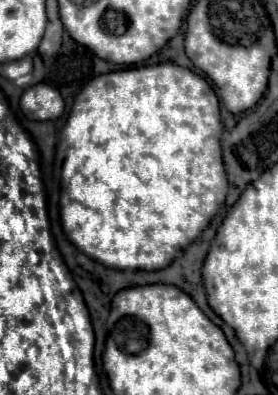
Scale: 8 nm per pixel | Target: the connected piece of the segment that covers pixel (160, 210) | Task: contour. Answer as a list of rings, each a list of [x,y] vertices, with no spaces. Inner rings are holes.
[[[159,63],[149,67],[131,67],[119,71],[111,71],[107,75],[99,75],[91,79],[75,97],[71,113],[60,133],[55,161],[59,161],[59,187],[57,195],[48,197],[50,205],[60,208],[60,218],[65,235],[69,241],[79,247],[91,259],[103,263],[113,269],[143,269],[155,271],[167,267],[189,243],[193,243],[201,231],[209,225],[217,209],[223,205],[227,195],[227,175],[221,159],[221,117],[219,117],[219,101],[211,85],[197,73],[179,67],[175,63]]]

